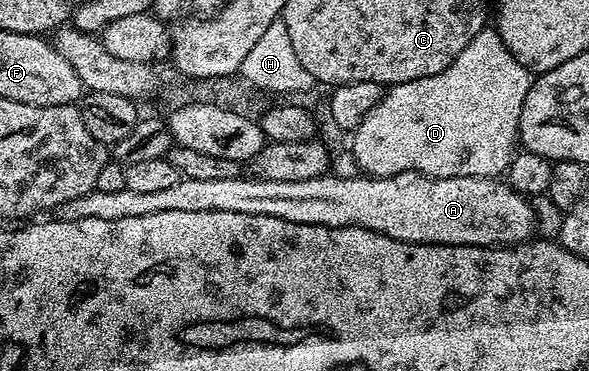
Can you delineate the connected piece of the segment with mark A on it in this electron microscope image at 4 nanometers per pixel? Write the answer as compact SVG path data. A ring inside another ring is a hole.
M401 170L390 178L369 176L339 176L327 172L308 180L268 180L257 176L243 176L228 180L188 180L181 178L168 188L156 192L132 192L125 188L102 190L95 188L74 200L53 207L57 221L124 220L128 216L148 216L152 212L248 212L248 216L276 216L296 224L313 226L359 226L380 232L392 240L432 244L433 246L496 246L505 248L519 245L536 230L534 207L523 195L517 194L505 181L498 178L429 178L419 170Z

